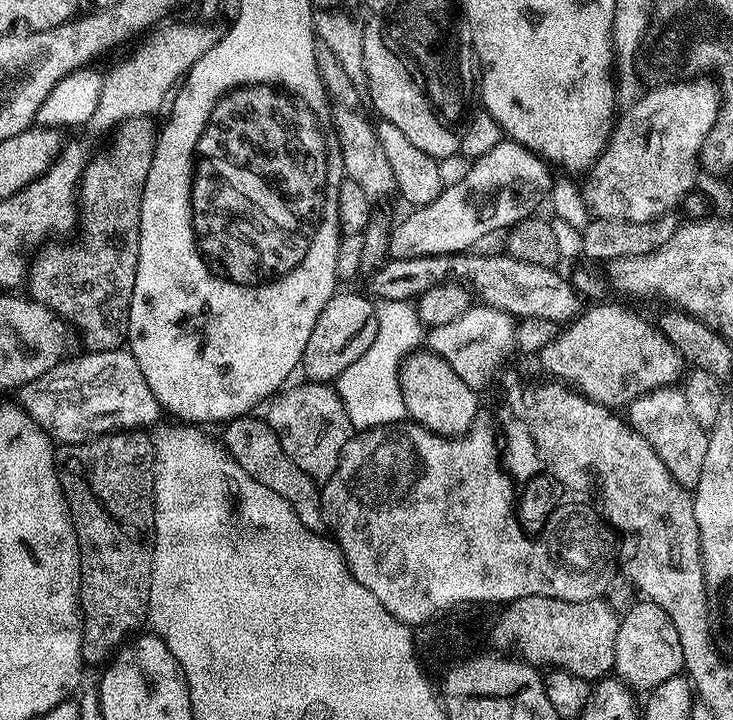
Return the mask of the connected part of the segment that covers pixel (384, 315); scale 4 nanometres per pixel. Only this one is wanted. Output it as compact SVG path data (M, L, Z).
M390 300L376 304L378 334L370 342L370 350L362 354L342 374L336 377L334 387L346 406L353 429L386 428L395 426L405 419L404 399L400 389L400 366L404 357L425 339L426 328L420 323L420 315L411 303Z

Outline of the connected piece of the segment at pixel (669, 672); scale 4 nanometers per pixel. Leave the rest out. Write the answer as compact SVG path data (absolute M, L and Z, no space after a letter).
M644 598L641 601L641 604L634 605L628 613L620 616L618 642L614 648L614 672L629 688L640 694L648 694L660 683L684 672L684 655L682 642L678 642L678 630L674 630L674 622L670 622L670 614L666 614L666 610L662 610L662 606L653 600Z

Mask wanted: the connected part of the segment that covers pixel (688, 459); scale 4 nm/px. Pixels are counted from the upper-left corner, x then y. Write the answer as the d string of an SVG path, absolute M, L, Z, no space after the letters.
M683 387L655 388L638 398L634 398L631 404L627 405L626 419L633 430L654 448L677 483L687 490L695 490L698 486L698 478L702 478L702 462L706 462L708 432L705 425L700 424L698 418L694 418L694 414L690 414L690 406L686 403Z

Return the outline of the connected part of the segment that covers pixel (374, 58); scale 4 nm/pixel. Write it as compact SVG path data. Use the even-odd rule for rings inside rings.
M384 24L364 25L362 38L362 54L366 62L363 83L368 84L366 96L372 99L376 107L377 117L386 122L394 122L418 150L426 150L435 160L442 161L447 156L459 153L460 144L452 140L452 132L444 132L440 124L436 124L436 116L432 116L432 108L428 108L428 100L424 100L424 92L420 92L420 80L416 80L416 68L408 64L408 56L400 52L400 48L392 48L388 44L388 32L384 32Z

